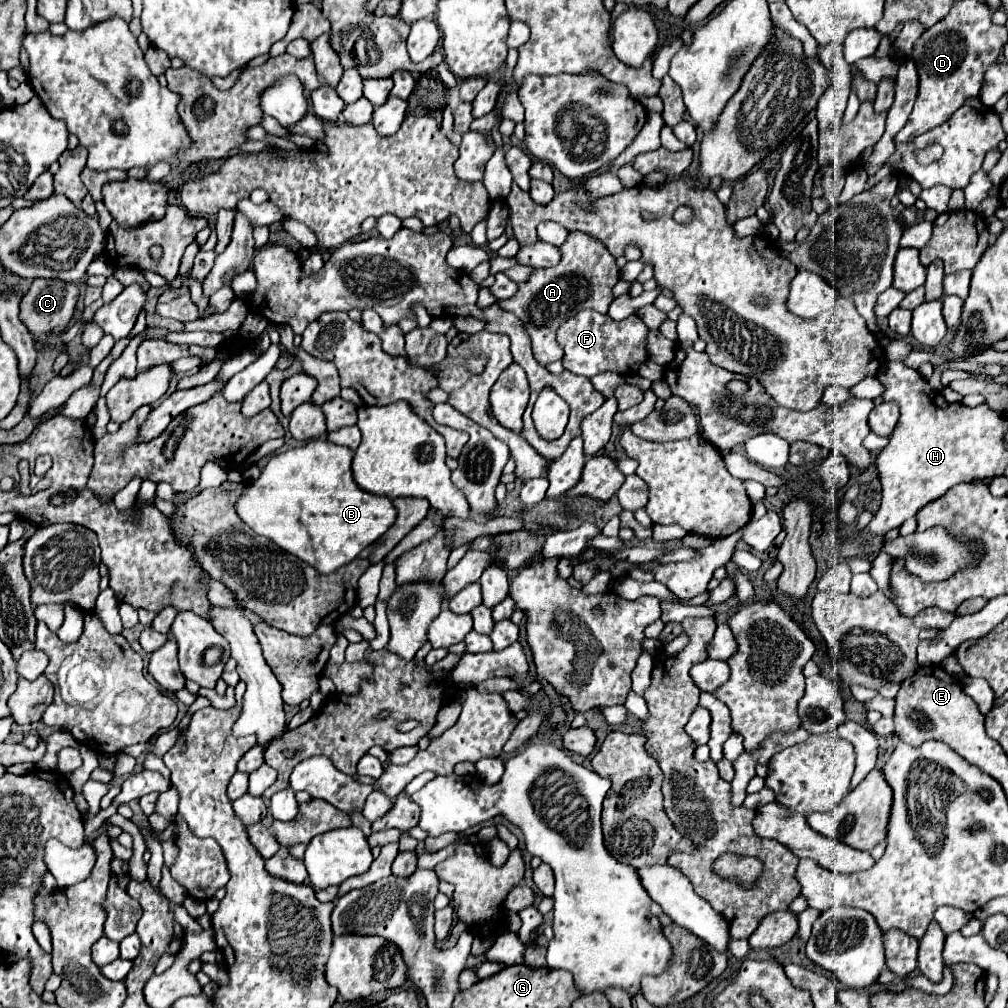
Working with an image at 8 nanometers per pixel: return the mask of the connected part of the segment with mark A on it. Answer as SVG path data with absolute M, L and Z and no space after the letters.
M569 232L569 238L559 250L561 262L557 266L535 270L527 282L519 284L519 290L513 298L501 300L501 308L513 312L523 322L525 332L531 338L533 356L543 368L563 358L561 346L557 346L555 342L557 328L585 308L607 314L609 304L613 302L611 288L619 280L619 268L615 264L615 258L597 238L589 234Z

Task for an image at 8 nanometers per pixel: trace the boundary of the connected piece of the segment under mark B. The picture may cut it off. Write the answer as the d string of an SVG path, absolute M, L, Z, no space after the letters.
M311 440L307 446L275 454L261 470L259 480L255 480L251 488L237 500L237 514L257 534L269 538L285 552L309 562L321 574L333 574L341 566L355 560L363 548L377 542L397 518L397 508L393 506L391 498L371 494L357 486L351 474L353 454L353 450L329 440Z

